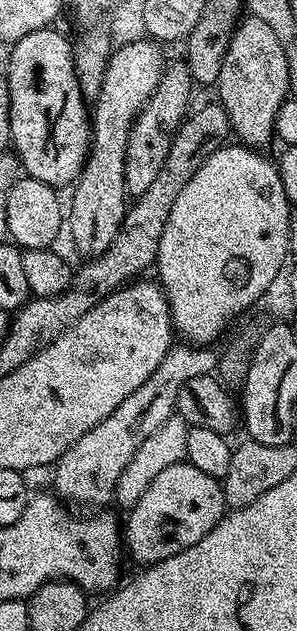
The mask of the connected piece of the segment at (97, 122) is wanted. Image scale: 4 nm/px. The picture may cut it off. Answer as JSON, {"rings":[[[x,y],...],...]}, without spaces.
{"rings":[[[140,38],[137,41],[129,42],[128,45],[116,47],[108,60],[100,94],[93,101],[93,111],[89,116],[91,142],[87,161],[84,162],[81,174],[73,185],[75,193],[71,196],[71,208],[69,204],[65,212],[66,231],[68,233],[71,231],[72,242],[84,252],[84,257],[99,257],[103,252],[109,250],[110,244],[117,238],[119,228],[126,217],[129,193],[125,186],[125,150],[133,122],[139,117],[139,111],[145,107],[153,90],[157,90],[159,79],[162,78],[165,71],[163,52],[159,48],[162,47],[150,38]]]}

